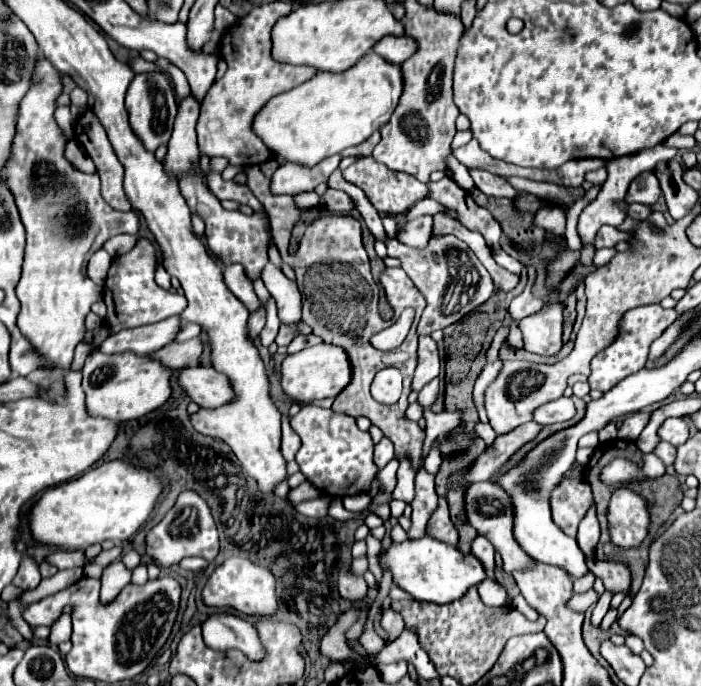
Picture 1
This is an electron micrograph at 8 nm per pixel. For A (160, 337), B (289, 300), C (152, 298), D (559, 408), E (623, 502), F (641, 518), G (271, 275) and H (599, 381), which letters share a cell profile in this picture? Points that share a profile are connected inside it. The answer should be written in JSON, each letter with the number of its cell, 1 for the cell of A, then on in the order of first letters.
{"A":1,"B":2,"C":3,"D":4,"E":5,"F":5,"G":2,"H":6}

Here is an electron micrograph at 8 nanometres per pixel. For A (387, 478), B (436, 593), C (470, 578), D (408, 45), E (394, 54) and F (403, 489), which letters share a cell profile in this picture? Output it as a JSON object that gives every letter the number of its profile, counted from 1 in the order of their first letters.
{"A":1,"B":2,"C":2,"D":3,"E":3,"F":4}

